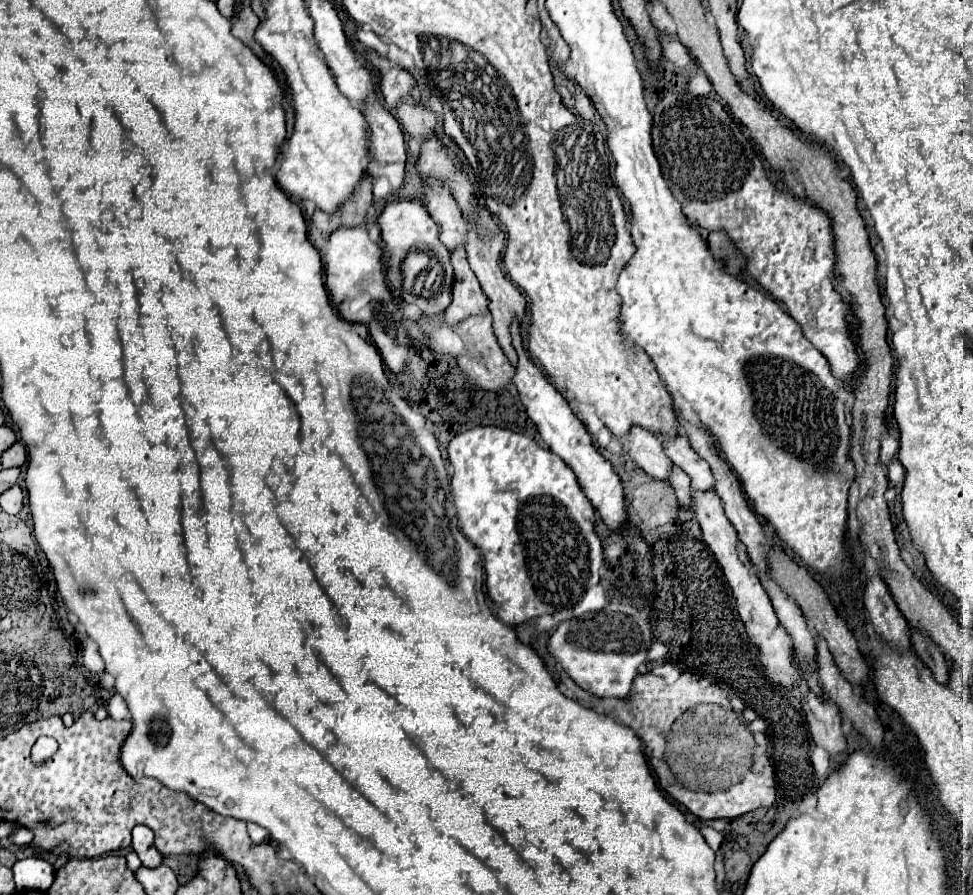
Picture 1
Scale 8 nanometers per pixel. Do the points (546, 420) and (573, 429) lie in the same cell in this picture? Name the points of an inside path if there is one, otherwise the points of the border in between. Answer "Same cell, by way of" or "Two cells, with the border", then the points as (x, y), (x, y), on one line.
Same cell, by way of (547, 419)

